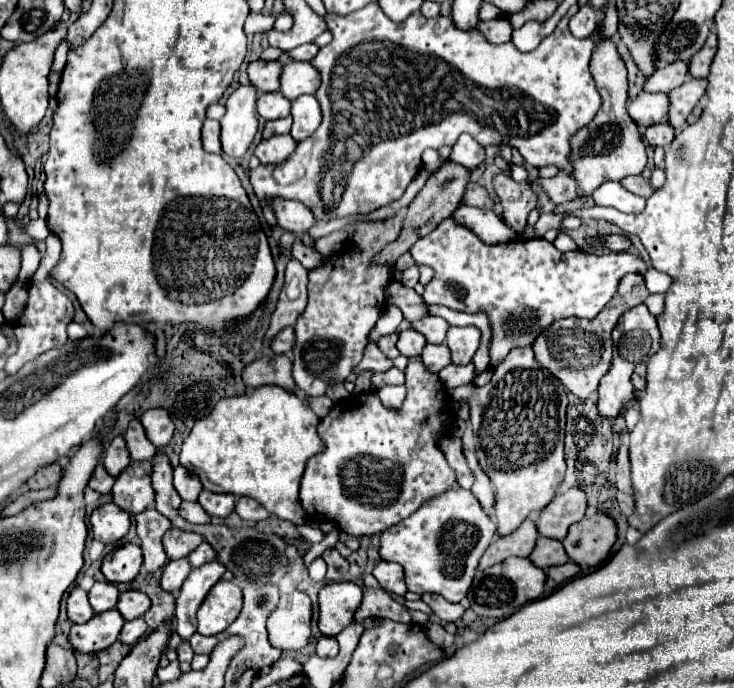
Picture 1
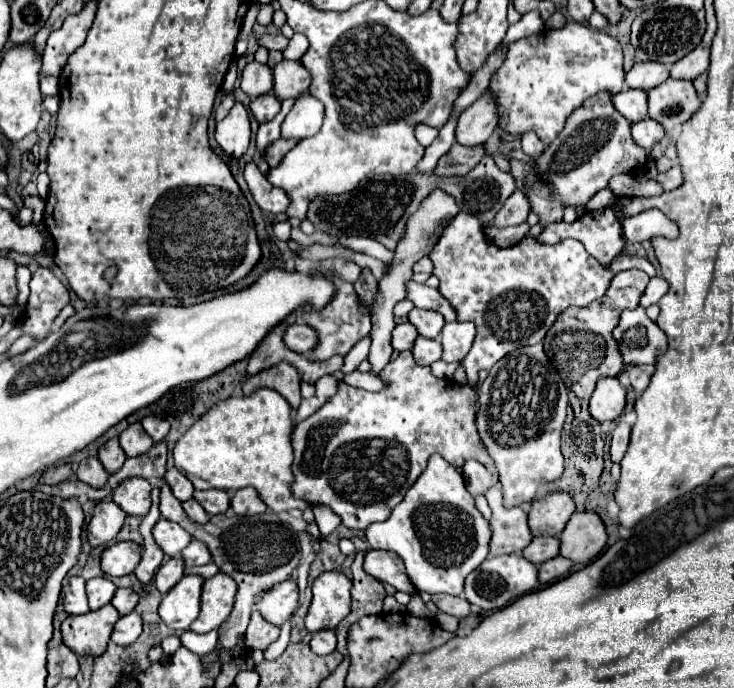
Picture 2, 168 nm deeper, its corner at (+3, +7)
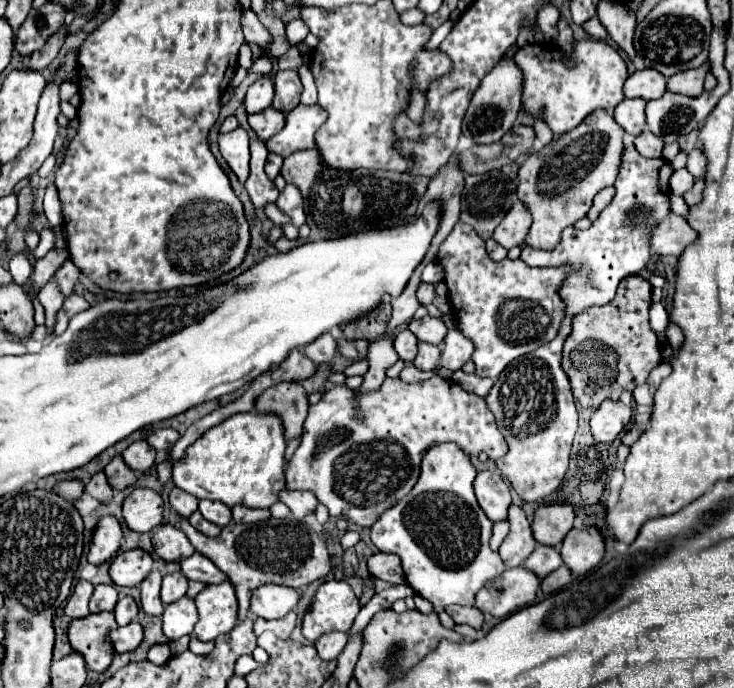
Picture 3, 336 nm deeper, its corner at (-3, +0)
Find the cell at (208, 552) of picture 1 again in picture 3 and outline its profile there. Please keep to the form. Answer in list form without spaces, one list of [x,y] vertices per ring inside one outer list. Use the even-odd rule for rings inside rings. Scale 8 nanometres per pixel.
[[[198,552],[182,562],[182,574],[188,580],[198,580],[204,584],[220,584],[226,580],[226,574],[222,574],[222,570],[218,570],[204,554]]]

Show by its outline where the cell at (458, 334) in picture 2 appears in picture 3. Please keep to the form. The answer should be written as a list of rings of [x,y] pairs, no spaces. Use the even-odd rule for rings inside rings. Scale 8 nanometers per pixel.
[[[452,328],[448,330],[444,342],[442,342],[442,358],[440,358],[440,366],[446,370],[460,370],[474,352],[474,344],[458,330]]]

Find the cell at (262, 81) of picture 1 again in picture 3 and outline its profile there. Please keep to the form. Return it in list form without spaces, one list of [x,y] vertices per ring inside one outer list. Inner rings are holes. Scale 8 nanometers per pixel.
[[[260,76],[246,92],[244,104],[248,114],[268,108],[272,104],[272,98],[274,98],[274,82],[268,76]]]

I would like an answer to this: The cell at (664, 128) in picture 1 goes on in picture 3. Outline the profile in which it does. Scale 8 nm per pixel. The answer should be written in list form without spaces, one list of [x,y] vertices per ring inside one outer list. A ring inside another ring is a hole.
[[[644,130],[642,134],[636,136],[634,146],[636,146],[636,150],[638,150],[642,156],[646,156],[646,158],[660,158],[662,148],[664,148],[664,142],[662,142],[662,138],[658,138],[656,134],[650,134],[650,130]]]

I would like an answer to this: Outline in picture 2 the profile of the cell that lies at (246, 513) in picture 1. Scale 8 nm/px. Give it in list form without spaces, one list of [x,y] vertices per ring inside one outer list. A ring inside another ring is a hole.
[[[244,487],[236,491],[230,499],[230,507],[236,511],[236,515],[258,515],[266,511],[266,505],[258,499],[256,491],[252,487]]]

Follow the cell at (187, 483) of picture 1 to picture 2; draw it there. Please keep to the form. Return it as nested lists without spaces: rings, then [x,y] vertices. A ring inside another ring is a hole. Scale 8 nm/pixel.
[[[172,467],[172,469],[166,471],[164,481],[170,485],[170,489],[172,489],[172,493],[174,493],[174,497],[176,497],[178,501],[184,503],[184,501],[192,499],[194,487],[192,487],[192,483],[190,483],[190,481],[188,481],[176,467]]]

